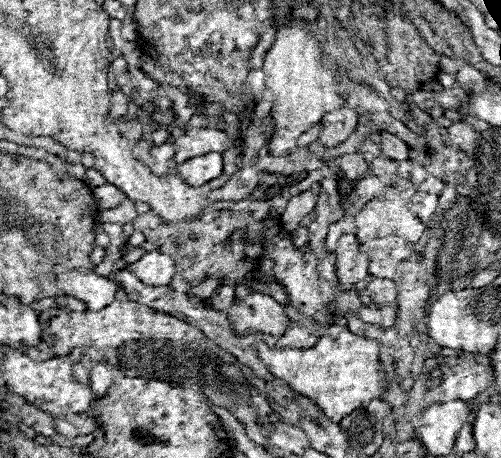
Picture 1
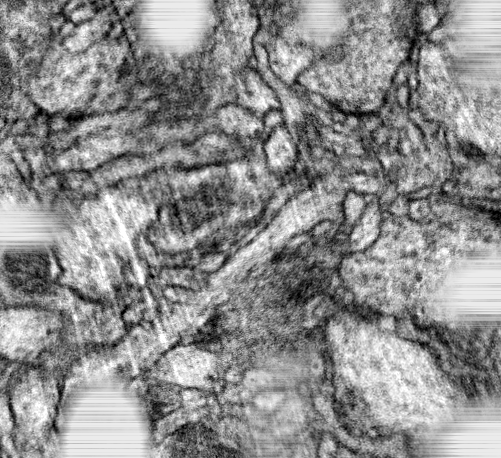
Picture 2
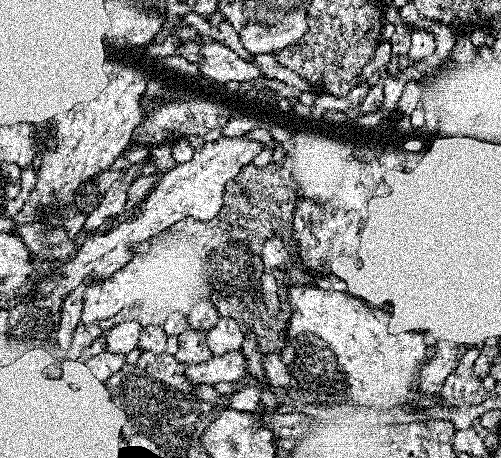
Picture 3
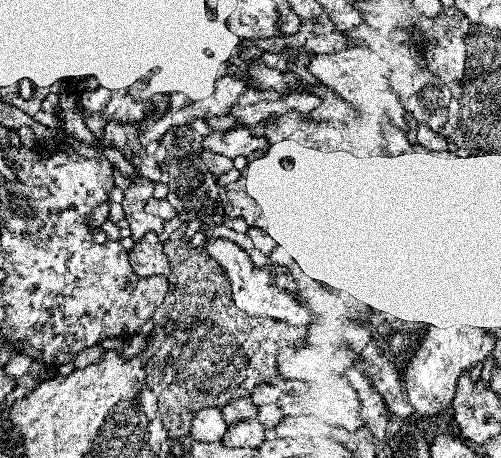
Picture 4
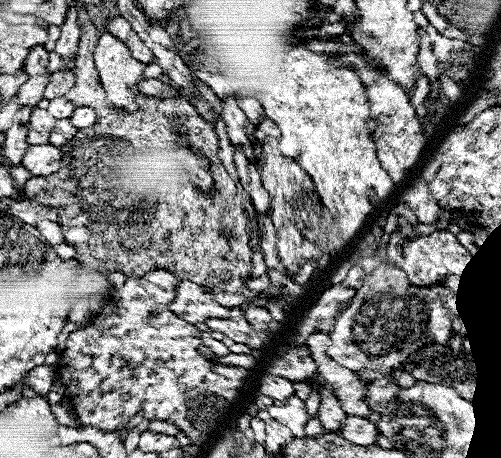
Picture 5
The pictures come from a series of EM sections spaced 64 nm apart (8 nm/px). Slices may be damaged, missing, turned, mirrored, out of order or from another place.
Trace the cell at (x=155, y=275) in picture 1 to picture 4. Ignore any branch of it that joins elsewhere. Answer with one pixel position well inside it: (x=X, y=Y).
(x=215, y=164)

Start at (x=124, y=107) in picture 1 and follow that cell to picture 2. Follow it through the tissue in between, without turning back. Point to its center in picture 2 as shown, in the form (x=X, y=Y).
(x=409, y=134)

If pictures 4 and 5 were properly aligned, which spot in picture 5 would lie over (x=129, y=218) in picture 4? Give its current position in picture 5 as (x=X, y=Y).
(x=237, y=340)

